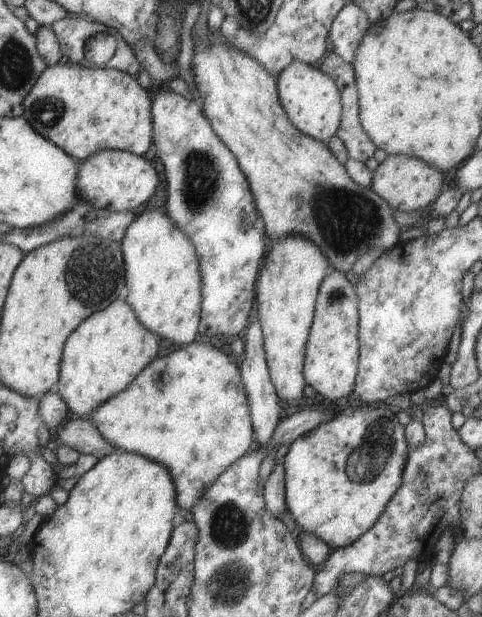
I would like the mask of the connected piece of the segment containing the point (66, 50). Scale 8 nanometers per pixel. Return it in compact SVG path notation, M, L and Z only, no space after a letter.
M63 18L50 27L61 48L62 56L69 58L69 63L87 67L85 44L97 32L107 32L109 28L97 21L89 22L85 18Z

